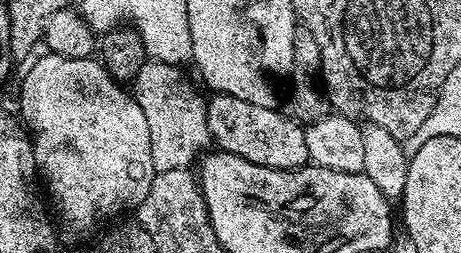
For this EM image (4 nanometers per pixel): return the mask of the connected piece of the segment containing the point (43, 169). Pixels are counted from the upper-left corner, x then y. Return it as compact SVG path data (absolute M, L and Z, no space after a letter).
M48 52L46 54L47 57L43 57L40 59L40 61L35 61L31 65L31 70L28 71L27 74L23 77L23 86L19 89L19 109L17 108L18 116L21 118L24 126L29 130L29 136L34 144L35 147L35 163L38 169L38 172L41 174L41 181L42 184L45 186L47 184L47 189L49 192L52 193L53 196L55 196L55 201L57 204L59 204L59 209L61 212L63 212L63 217L65 220L67 220L67 225L69 228L72 229L75 233L87 233L90 231L91 228L94 227L95 224L98 223L98 221L103 221L106 219L106 217L115 217L118 215L119 212L122 211L122 209L131 209L134 210L137 206L139 206L142 201L145 199L145 195L149 195L149 187L151 186L151 180L155 178L156 171L153 167L153 155L151 154L151 144L149 143L149 123L145 123L145 113L141 111L141 107L136 103L134 96L130 92L127 93L122 84L120 82L116 81L114 78L111 77L110 72L107 70L106 66L103 64L103 62L99 59L96 59L94 56L87 57L87 58L69 58L69 57L63 57L59 53L55 52Z

